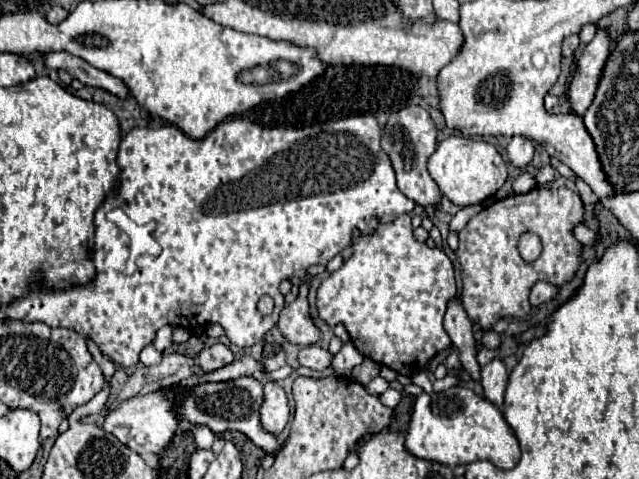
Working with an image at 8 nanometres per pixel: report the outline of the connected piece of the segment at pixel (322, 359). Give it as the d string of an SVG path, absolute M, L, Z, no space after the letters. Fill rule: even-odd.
M319 345L303 347L299 351L299 357L297 357L299 365L309 367L309 369L315 369L315 371L323 371L325 367L329 367L331 359L333 359L333 355L329 351L325 351L325 349L321 349Z

